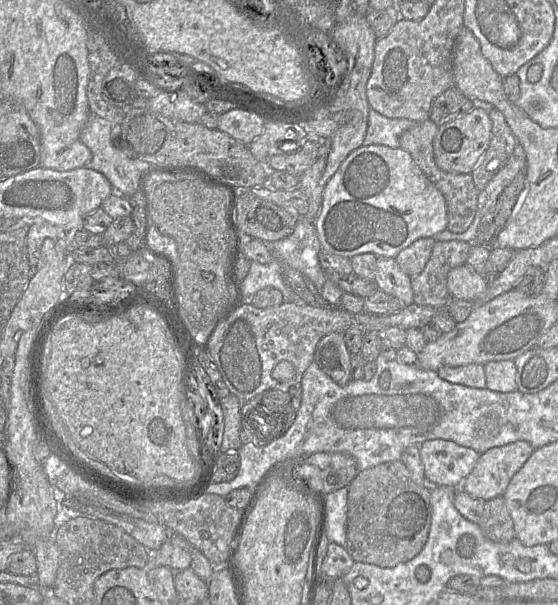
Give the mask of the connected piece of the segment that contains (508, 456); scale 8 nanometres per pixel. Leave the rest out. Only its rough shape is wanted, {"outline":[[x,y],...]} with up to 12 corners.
{"outline":[[520,440],[480,454],[462,489],[503,496],[535,448]]}

